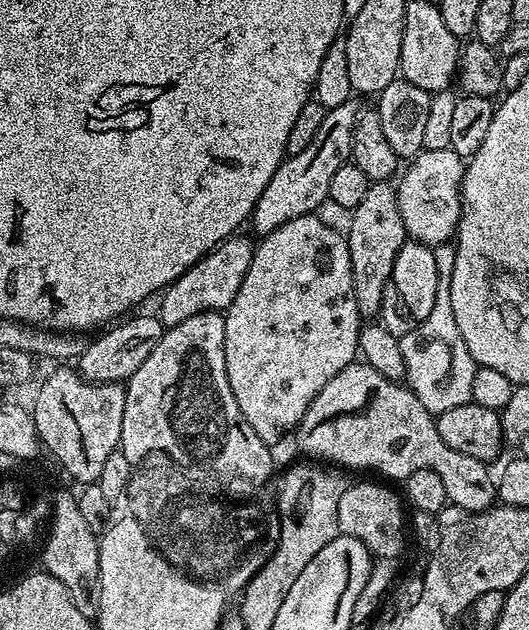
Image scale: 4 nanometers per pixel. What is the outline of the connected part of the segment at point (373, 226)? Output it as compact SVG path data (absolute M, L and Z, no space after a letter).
M372 182L365 190L365 198L350 209L351 225L345 228L349 246L349 262L353 270L353 294L357 298L357 310L360 317L378 317L383 305L383 287L389 274L393 274L393 262L397 262L397 250L409 238L401 222L397 206L396 185L391 182Z

